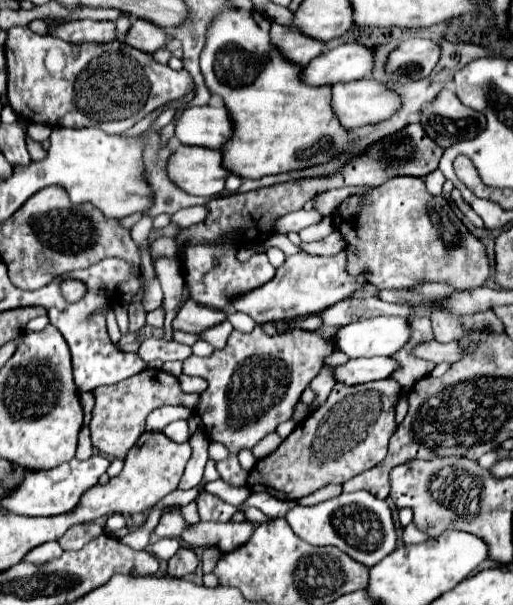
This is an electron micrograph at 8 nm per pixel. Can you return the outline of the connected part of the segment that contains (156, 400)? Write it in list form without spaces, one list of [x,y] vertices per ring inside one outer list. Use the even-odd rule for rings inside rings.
[[[151,368],[143,370],[141,374],[135,374],[133,378],[127,378],[125,382],[117,382],[113,386],[99,386],[97,390],[93,390],[93,394],[95,394],[95,408],[93,408],[93,420],[89,424],[93,448],[119,460],[125,458],[127,450],[145,432],[145,418],[153,410],[167,404],[195,410],[199,402],[199,394],[183,392],[175,376],[163,370],[151,370]]]

